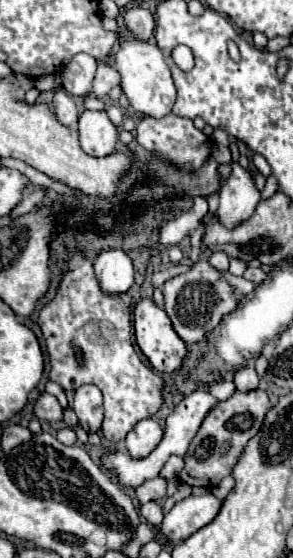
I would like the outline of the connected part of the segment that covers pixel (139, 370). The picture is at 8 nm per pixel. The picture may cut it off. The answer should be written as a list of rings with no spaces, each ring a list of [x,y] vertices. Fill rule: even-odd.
[[[74,254],[62,268],[66,272],[56,298],[40,310],[38,318],[50,352],[50,380],[64,390],[76,390],[90,382],[96,384],[104,394],[102,434],[110,442],[120,442],[136,422],[150,418],[160,410],[164,380],[158,372],[142,364],[132,346],[130,294],[118,294],[114,298],[102,294],[94,278],[92,262],[82,254]],[[72,346],[80,346],[84,362],[76,360]]]

